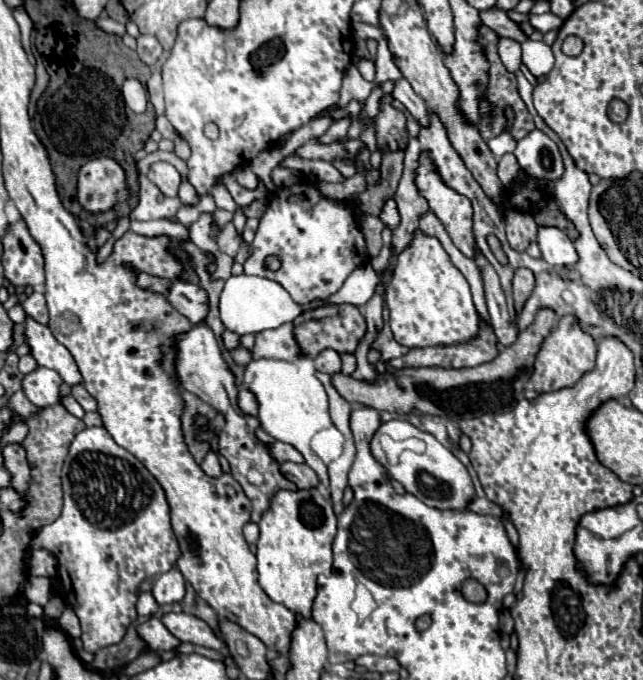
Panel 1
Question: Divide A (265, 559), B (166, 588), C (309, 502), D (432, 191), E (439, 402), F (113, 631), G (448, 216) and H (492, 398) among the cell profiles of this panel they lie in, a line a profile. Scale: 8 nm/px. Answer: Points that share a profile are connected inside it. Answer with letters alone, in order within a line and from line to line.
A C
B
D G
E H
F

